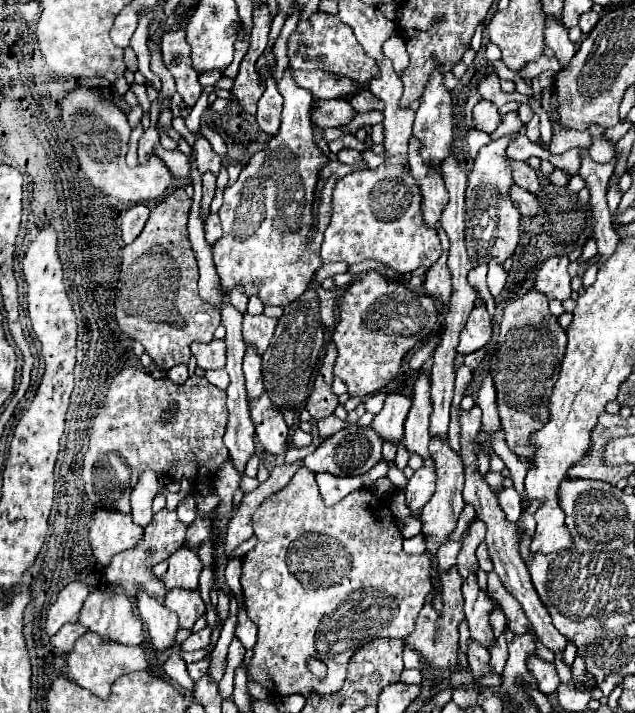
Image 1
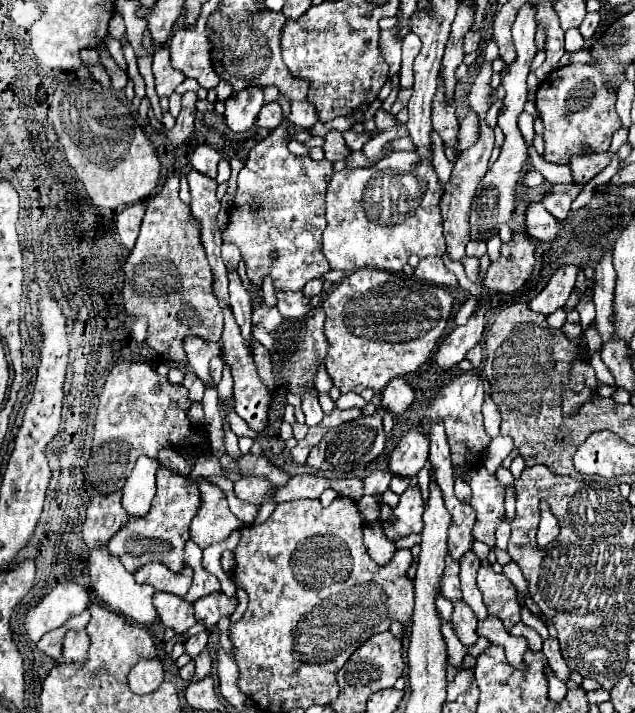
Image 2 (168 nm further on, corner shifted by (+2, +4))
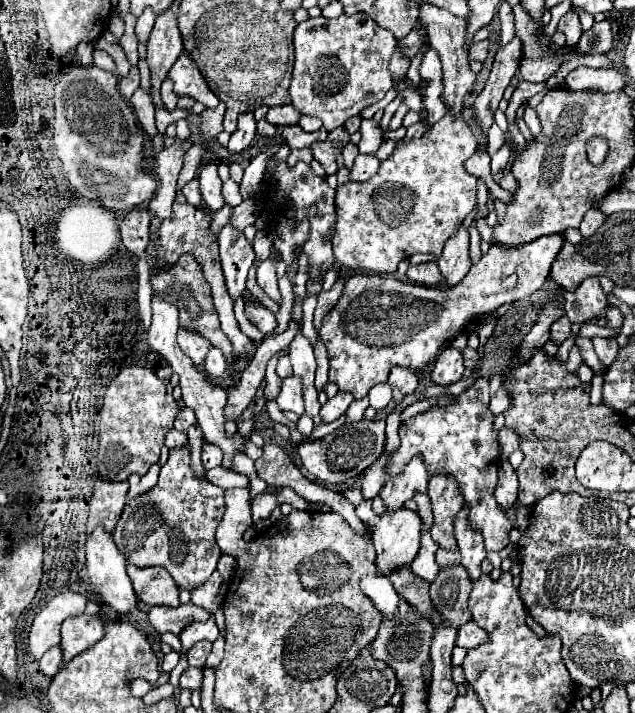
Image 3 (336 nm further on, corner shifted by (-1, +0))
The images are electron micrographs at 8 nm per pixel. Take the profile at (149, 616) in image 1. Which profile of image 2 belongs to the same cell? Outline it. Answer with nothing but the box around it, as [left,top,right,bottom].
[88,546,158,626]

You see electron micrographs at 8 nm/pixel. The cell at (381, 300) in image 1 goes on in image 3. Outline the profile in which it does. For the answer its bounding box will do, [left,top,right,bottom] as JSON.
[319,234,563,400]

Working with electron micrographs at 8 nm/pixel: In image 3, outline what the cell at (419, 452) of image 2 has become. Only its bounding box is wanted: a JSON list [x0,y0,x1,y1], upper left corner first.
[379,456,429,510]

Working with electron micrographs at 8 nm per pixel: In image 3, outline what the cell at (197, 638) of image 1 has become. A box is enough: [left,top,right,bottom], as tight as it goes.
[187,640,211,668]

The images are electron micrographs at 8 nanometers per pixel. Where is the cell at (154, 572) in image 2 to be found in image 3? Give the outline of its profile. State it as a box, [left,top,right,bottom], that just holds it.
[127,564,179,606]

